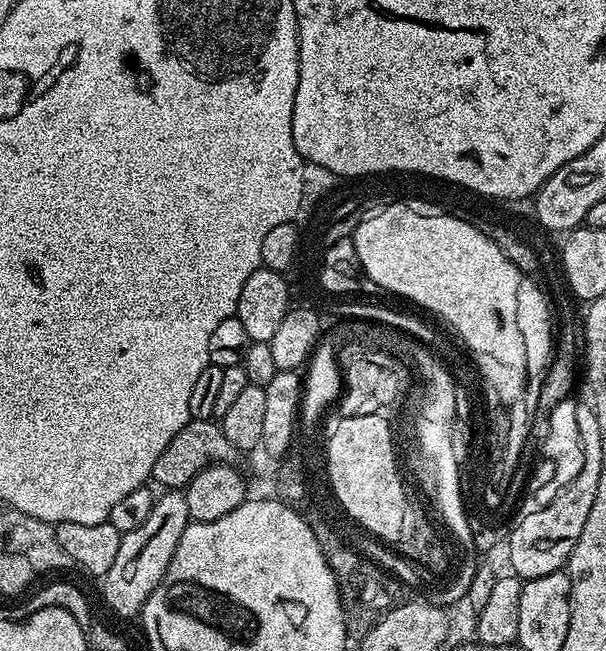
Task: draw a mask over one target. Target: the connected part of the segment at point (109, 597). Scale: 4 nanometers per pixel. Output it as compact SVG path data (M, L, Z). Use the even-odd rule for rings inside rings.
M164 490L157 495L154 510L150 510L146 522L142 522L138 530L121 535L118 555L102 577L104 600L118 615L139 617L143 613L145 602L162 582L170 558L174 558L174 550L178 550L178 542L182 542L182 534L191 520L190 506L186 506L183 491Z

